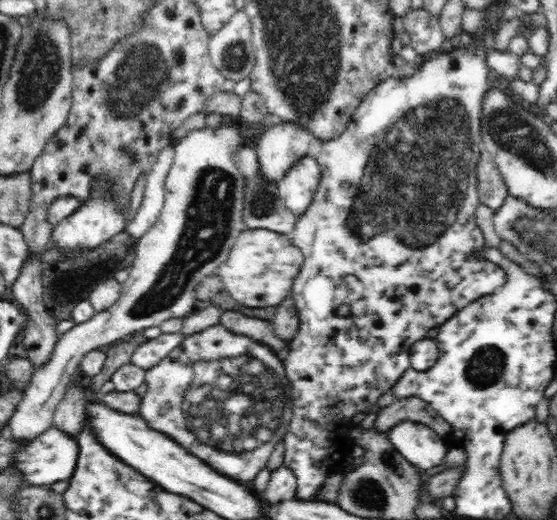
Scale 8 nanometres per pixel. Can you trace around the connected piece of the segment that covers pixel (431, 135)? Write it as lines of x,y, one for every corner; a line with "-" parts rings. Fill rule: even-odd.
457,48
451,54
441,54
433,58
431,62
425,64
418,63
415,73
408,78
400,79
396,76
385,79
380,82
362,101
358,104
346,130
339,133
337,138
324,142
321,146
317,162
319,163
322,174
319,180
318,189
315,192
313,202
309,205
306,212
297,217
295,230
290,232
295,240
291,240
297,248
301,248
304,254
303,270
299,272
299,278
295,280
295,286
291,290
297,312
299,315
300,325
297,334
290,340
290,346
284,362
285,378
289,378
291,392
293,392
293,420
290,420
290,426
284,436
285,461
284,464
296,475
296,498
300,501
317,500
317,488
324,484
325,478
337,473
337,468
343,464
343,460
349,460
349,452
353,448
353,440
345,440
349,434
347,430
351,428
341,428
341,420
347,422
357,414
363,412
367,406
376,404
381,394
390,390
403,376
403,373
410,370
410,361
407,354
410,352
411,345
421,340
427,334
428,329
442,325
449,318
453,317
463,306
470,305
471,302
477,301
478,298
486,294
494,293
499,286
503,286
506,281
506,271
499,266
483,259
482,250
485,247
485,239
479,225
475,220
475,208
480,204
478,197
478,179
476,178
476,164
483,150
481,136
481,116
483,116
483,99
486,97
487,90
490,89
489,68
485,64
485,48
477,50
463,50
-
359,196
361,202
355,202
355,220
359,224
371,224
377,226
381,232
395,232
397,238
403,238
405,246
399,240
393,244
387,242
363,242
363,240
353,240
355,234
349,228
349,214
353,200
-
341,306
347,306
349,312
341,314

